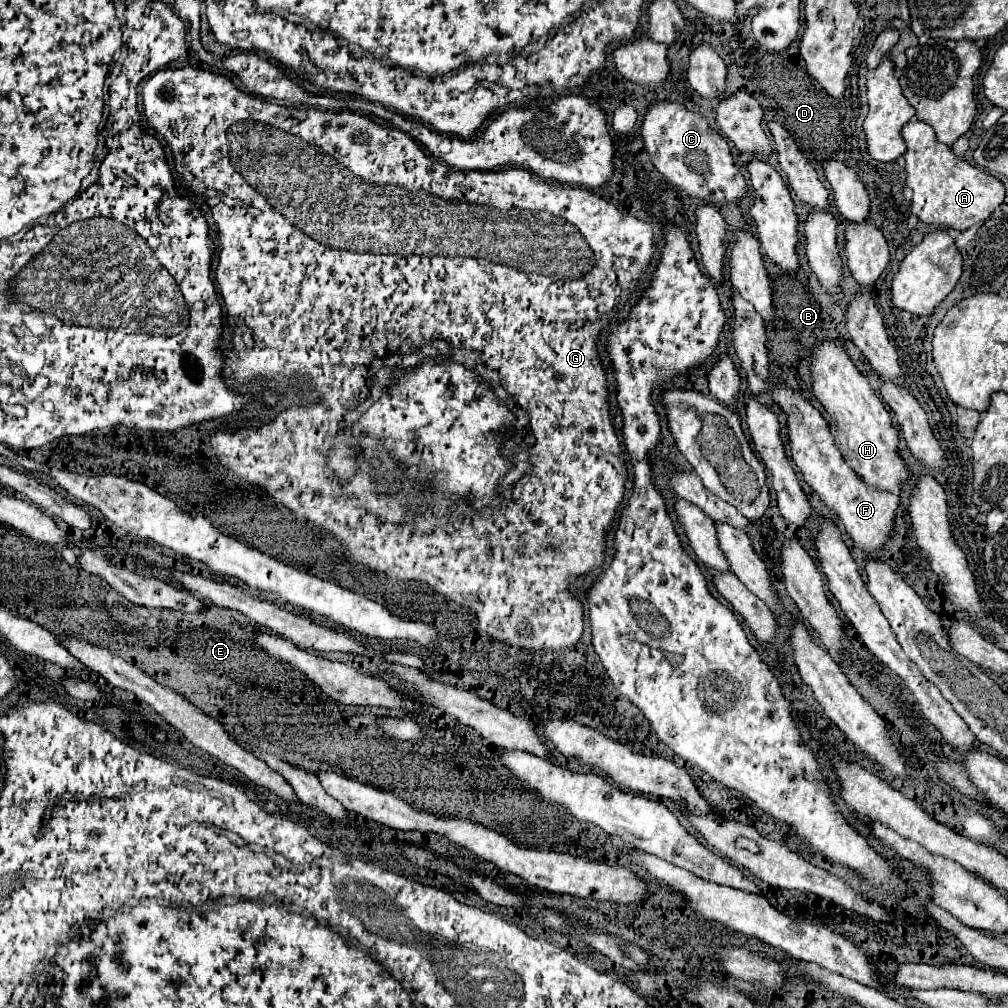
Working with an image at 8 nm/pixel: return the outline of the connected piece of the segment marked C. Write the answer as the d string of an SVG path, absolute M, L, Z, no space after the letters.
M654 102L648 106L640 126L644 146L656 170L668 178L670 184L686 190L702 202L738 202L746 194L746 182L734 164L726 138L710 128L700 112L690 112L678 102Z

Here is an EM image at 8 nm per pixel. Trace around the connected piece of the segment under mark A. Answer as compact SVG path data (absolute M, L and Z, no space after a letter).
M910 120L902 128L902 138L906 142L906 186L912 190L912 214L916 214L920 222L964 232L970 226L988 220L996 206L1002 204L1002 182L958 158L946 144L938 144L934 130L928 124Z

